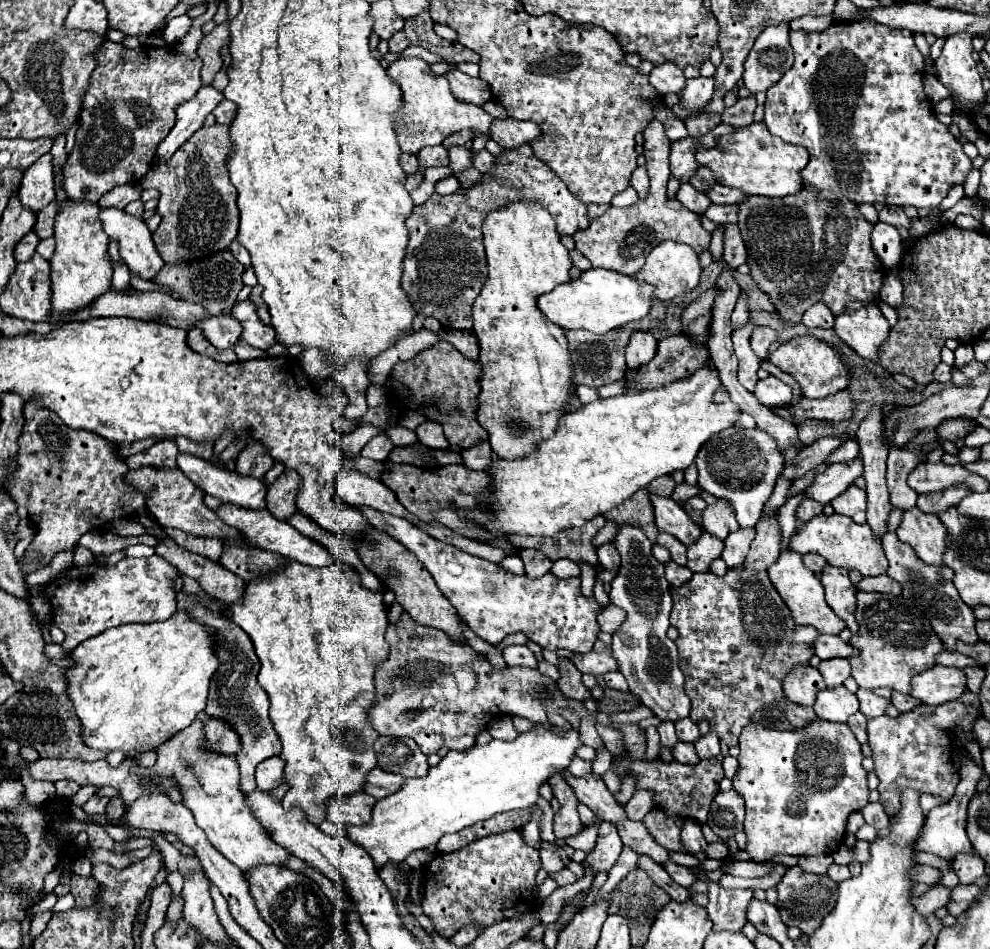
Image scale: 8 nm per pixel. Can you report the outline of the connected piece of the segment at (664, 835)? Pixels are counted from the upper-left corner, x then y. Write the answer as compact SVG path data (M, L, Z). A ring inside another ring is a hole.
M652 810L642 818L642 824L660 846L664 846L666 850L682 852L680 844L680 828L684 824L682 818L666 818L664 812Z

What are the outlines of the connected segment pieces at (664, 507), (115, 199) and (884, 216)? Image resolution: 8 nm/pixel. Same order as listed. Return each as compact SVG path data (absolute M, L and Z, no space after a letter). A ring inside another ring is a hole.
M652 494L650 502L654 508L654 522L660 532L676 536L686 546L698 540L702 530L688 518L688 514L680 508L680 504L676 504L672 498L664 498L658 494Z
M122 184L122 186L116 186L110 192L106 192L100 198L98 204L100 204L100 208L106 208L106 206L126 208L128 202L140 200L140 194L142 194L142 186L140 184Z
M886 206L878 213L878 220L884 223L891 224L895 227L911 227L911 220L905 212L896 206Z

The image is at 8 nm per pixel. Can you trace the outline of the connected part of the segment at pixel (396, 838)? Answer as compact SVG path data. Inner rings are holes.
M538 724L536 730L520 734L514 742L492 740L486 746L476 744L468 752L450 750L424 778L406 778L398 792L378 800L368 824L348 826L344 832L370 852L376 870L388 862L402 864L410 852L438 844L448 832L460 832L494 814L536 804L540 784L568 768L580 744L578 730L564 730L558 736Z

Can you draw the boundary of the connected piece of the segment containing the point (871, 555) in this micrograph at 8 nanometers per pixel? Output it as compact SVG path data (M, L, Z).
M820 514L804 524L800 532L796 532L790 540L790 550L798 554L814 552L826 558L828 564L840 566L846 570L858 570L862 576L880 576L888 570L888 560L884 556L880 540L876 540L872 528L868 524L856 524L854 520L848 520L848 516L840 514Z

